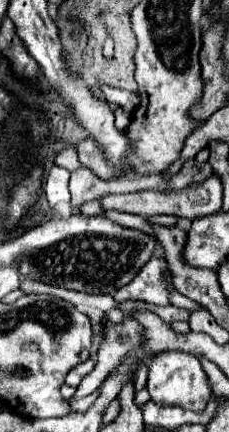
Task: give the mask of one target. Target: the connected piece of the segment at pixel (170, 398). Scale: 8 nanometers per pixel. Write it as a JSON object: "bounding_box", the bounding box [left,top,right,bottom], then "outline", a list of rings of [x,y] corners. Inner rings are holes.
{"bounding_box":[147,350,213,412],"outline":[[[169,350],[159,352],[149,366],[147,390],[153,402],[161,406],[179,406],[191,412],[203,412],[205,406],[213,400],[211,384],[205,370],[201,368],[199,360],[187,352],[169,352]]]}

